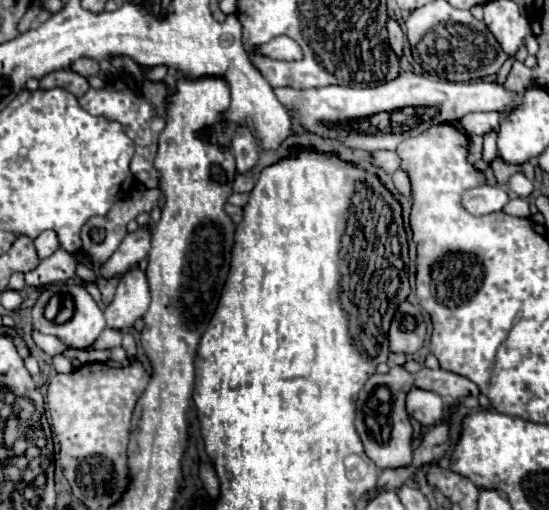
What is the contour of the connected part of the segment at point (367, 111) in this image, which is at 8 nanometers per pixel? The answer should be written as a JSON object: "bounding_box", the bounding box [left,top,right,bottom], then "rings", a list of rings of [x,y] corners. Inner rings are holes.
{"bounding_box":[274,72,522,150],"rings":[[[400,72],[398,78],[384,82],[374,88],[348,88],[348,86],[324,86],[324,88],[310,88],[310,90],[294,90],[294,88],[274,88],[276,98],[290,110],[294,110],[296,120],[310,132],[322,134],[326,138],[340,138],[350,148],[362,150],[394,150],[402,140],[404,134],[368,134],[360,130],[360,122],[368,120],[378,112],[392,112],[404,106],[414,108],[436,108],[442,122],[452,122],[462,118],[468,112],[508,112],[522,104],[522,94],[510,92],[500,84],[494,82],[448,82],[448,80],[432,80],[422,74]]]}

